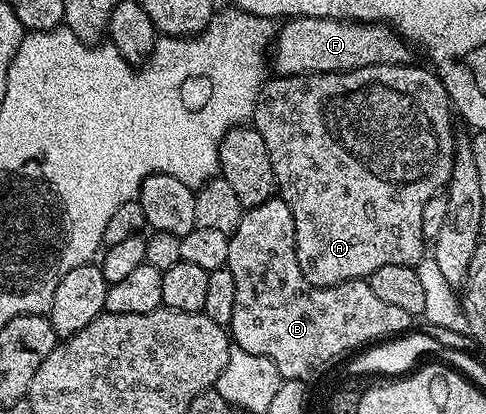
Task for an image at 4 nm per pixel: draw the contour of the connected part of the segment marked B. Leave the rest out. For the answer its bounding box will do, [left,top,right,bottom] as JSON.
[227,196,415,381]

